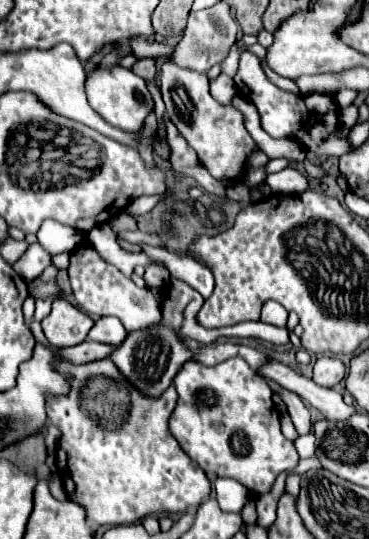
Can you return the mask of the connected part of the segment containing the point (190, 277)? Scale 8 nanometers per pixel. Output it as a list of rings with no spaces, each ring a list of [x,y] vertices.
[[[142,242],[138,244],[142,247],[144,253],[153,256],[155,260],[165,262],[171,276],[177,276],[179,280],[193,286],[203,298],[211,296],[211,292],[215,288],[215,278],[213,278],[213,272],[209,268],[203,268],[201,264],[197,264],[191,258],[179,258],[179,256],[175,256],[175,254],[163,250],[163,248],[153,247]]]

